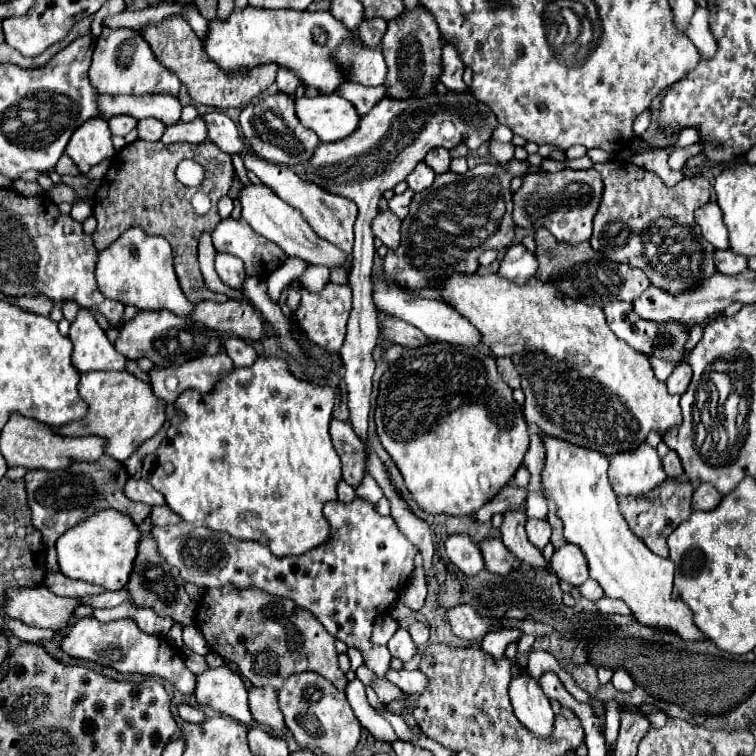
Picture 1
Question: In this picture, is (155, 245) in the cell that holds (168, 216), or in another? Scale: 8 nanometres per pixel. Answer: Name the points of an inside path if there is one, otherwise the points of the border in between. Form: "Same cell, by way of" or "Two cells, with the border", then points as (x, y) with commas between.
Two cells, with the border (98, 251), (109, 248), (129, 228), (141, 227), (141, 230), (149, 236), (162, 236), (171, 245), (174, 269), (179, 279), (181, 290), (195, 305)

